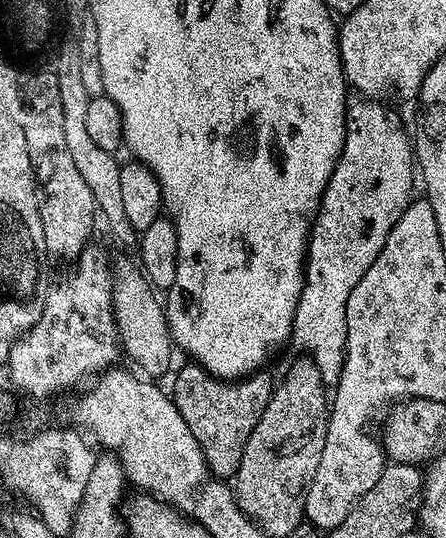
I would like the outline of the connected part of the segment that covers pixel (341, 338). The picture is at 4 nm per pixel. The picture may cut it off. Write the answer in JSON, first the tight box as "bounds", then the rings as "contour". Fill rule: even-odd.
{"bounds":[290,99,416,387],"contour":[[[354,99],[346,106],[346,138],[344,139],[344,147],[342,153],[338,157],[336,167],[332,171],[332,175],[328,179],[328,187],[322,196],[322,202],[318,208],[318,213],[314,217],[314,224],[310,227],[310,240],[306,246],[306,263],[304,266],[304,276],[302,278],[302,290],[300,291],[300,299],[296,303],[296,315],[292,323],[292,331],[290,332],[290,341],[298,349],[303,349],[305,356],[308,358],[314,370],[320,375],[320,379],[327,387],[337,385],[340,379],[340,371],[344,363],[344,355],[346,354],[346,308],[348,307],[348,295],[352,295],[352,287],[356,287],[356,283],[360,283],[360,279],[364,279],[364,271],[368,271],[368,267],[372,267],[372,259],[376,259],[376,255],[380,255],[380,251],[384,247],[384,239],[388,239],[388,231],[392,231],[392,227],[396,227],[396,223],[400,219],[400,215],[404,215],[404,211],[410,206],[414,193],[414,181],[416,185],[416,158],[412,148],[411,138],[404,130],[398,126],[398,121],[394,117],[390,117],[388,110],[384,109],[381,102],[374,99]]]}

